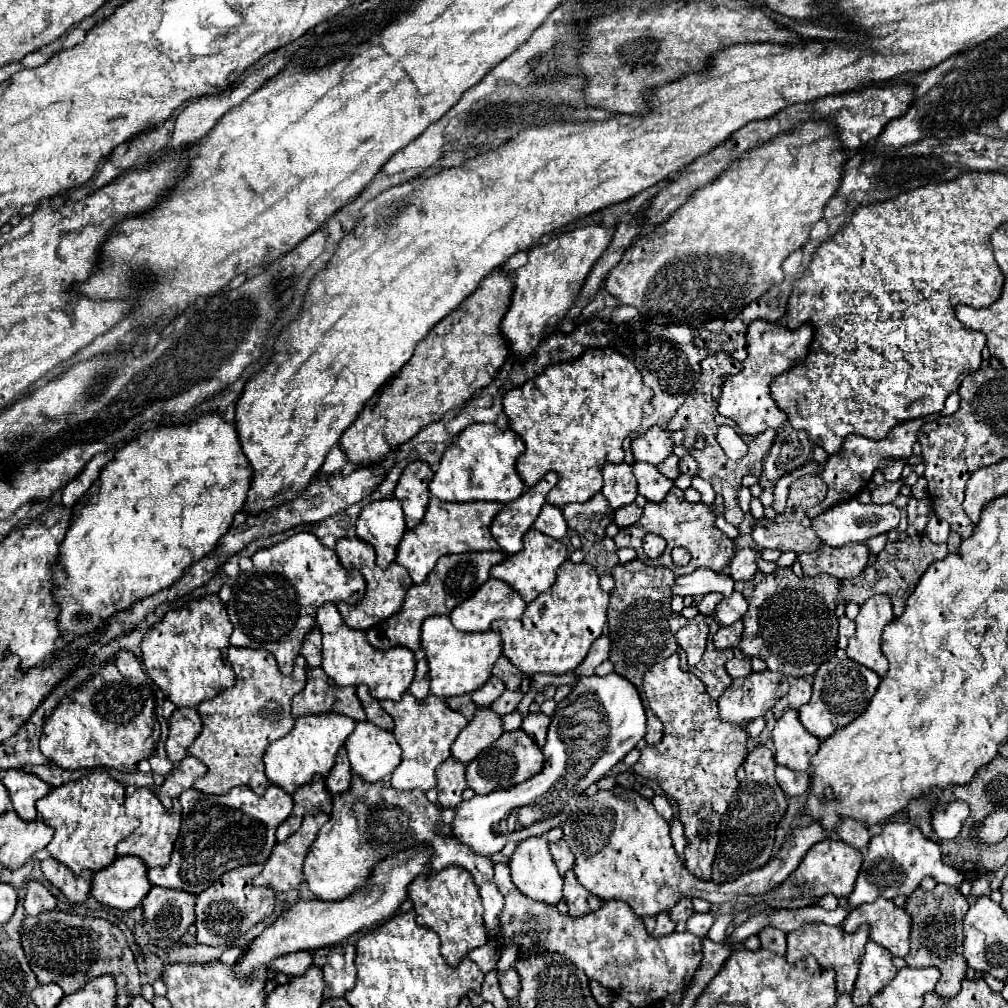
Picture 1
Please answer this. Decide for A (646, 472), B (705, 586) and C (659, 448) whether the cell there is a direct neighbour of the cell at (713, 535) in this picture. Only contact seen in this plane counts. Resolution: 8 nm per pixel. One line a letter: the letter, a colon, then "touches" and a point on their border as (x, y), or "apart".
A: touches (662, 498)
B: touches (700, 567)
C: apart

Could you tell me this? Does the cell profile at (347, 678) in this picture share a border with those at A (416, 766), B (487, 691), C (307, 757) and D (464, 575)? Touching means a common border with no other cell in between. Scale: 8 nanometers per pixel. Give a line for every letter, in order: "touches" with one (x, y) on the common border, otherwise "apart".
A: touches (393, 699)
B: apart
C: apart
D: touches (390, 648)

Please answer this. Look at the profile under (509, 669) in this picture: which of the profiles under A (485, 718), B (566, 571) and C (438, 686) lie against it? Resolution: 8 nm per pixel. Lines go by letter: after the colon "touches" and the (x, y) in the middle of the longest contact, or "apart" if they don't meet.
A: apart
B: touches (513, 664)
C: touches (494, 664)

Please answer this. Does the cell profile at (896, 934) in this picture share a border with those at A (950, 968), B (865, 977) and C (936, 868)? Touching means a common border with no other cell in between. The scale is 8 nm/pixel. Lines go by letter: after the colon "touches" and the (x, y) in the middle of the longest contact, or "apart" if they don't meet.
A: touches (910, 929)
B: touches (882, 947)
C: touches (875, 899)

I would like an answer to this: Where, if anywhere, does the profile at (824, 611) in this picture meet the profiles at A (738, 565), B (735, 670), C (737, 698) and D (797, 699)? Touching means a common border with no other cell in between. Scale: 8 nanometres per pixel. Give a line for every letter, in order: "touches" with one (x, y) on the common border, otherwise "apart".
A: touches (748, 580)
B: touches (743, 655)
C: touches (778, 672)
D: touches (800, 677)

